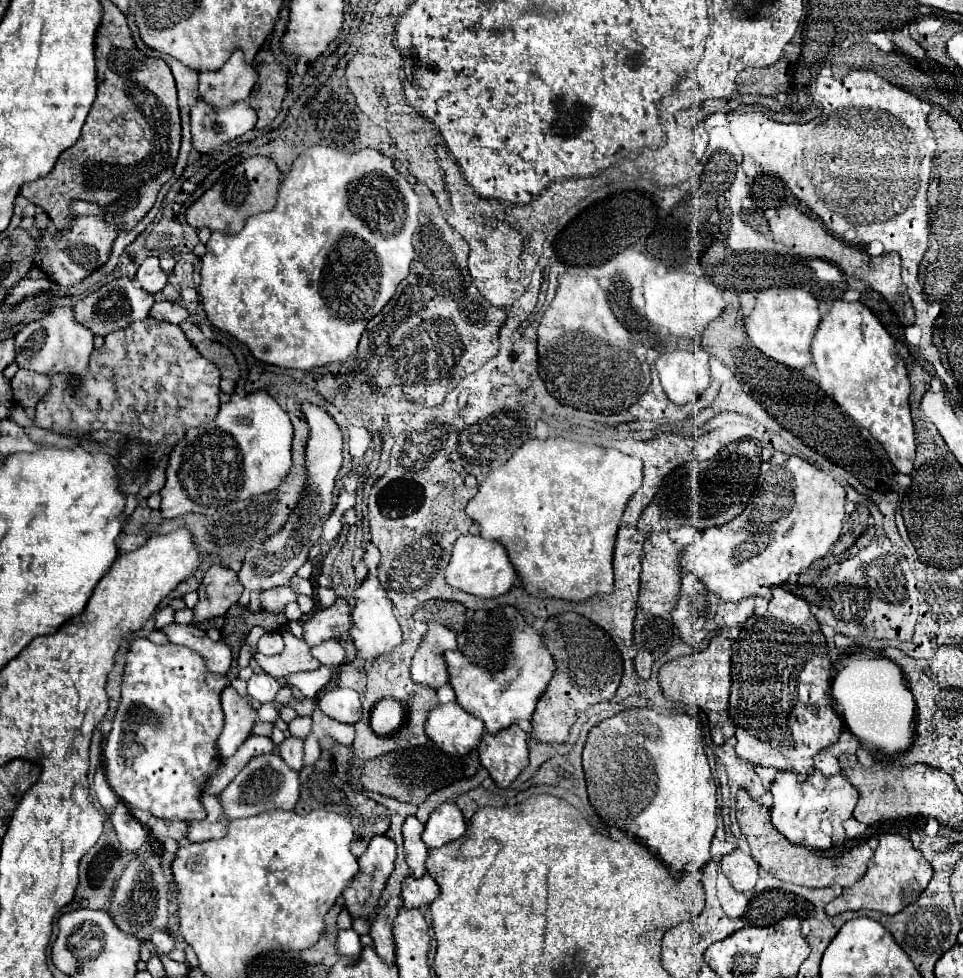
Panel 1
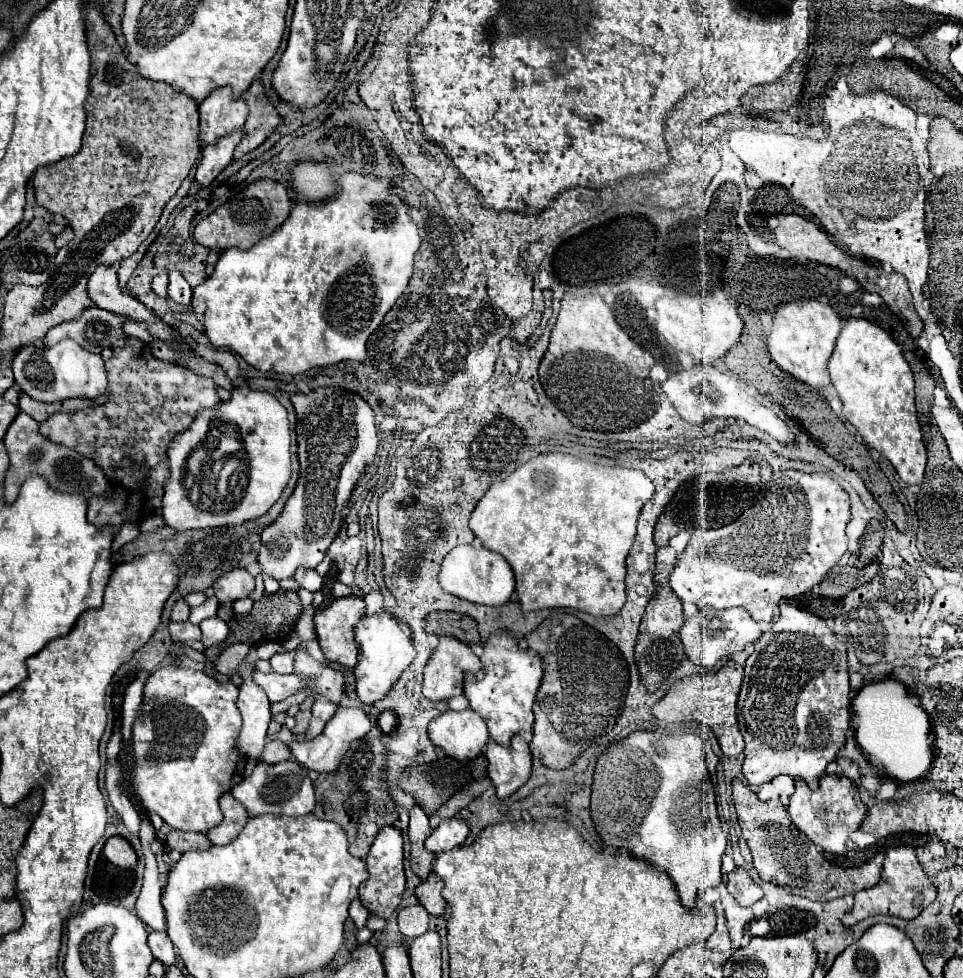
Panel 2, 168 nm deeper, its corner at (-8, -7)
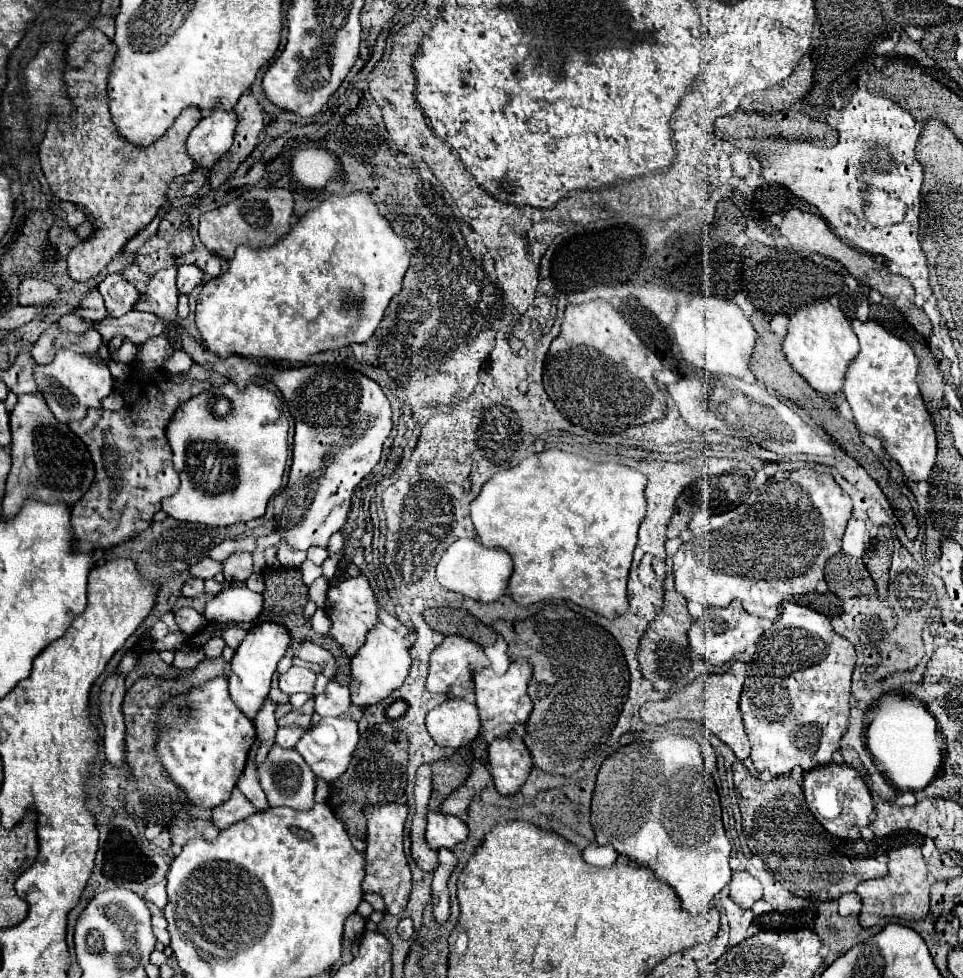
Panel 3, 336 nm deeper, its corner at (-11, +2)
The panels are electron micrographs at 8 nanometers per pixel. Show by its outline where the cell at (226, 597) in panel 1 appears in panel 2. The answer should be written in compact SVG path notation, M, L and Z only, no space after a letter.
M234 568L220 576L212 588L220 602L246 598L254 590L254 576L244 568Z

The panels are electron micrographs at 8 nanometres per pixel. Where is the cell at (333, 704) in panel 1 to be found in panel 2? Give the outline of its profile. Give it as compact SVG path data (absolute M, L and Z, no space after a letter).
M340 706L340 710L326 724L326 728L324 728L324 732L320 736L316 736L314 740L302 742L302 744L298 740L294 740L294 742L290 742L290 750L292 750L292 756L296 758L296 762L302 764L308 770L314 770L314 772L336 772L344 752L348 752L348 748L350 748L350 742L362 738L368 730L370 730L370 720L360 708L342 708Z

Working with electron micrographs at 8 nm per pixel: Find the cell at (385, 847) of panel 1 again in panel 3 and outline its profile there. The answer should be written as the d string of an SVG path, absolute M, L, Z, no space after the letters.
M397 803L373 805L365 809L365 817L367 817L367 851L365 851L367 865L363 891L381 895L387 905L387 913L399 915L403 913L411 893L411 869L403 853L403 827L407 819L407 805Z

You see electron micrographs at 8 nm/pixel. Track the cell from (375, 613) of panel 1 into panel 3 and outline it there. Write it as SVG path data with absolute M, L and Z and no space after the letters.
M381 621L367 633L365 645L357 651L357 655L351 659L351 701L361 707L369 707L373 703L379 703L385 699L391 691L395 691L403 679L409 673L411 655L409 647L405 643L405 635L397 629L389 629Z

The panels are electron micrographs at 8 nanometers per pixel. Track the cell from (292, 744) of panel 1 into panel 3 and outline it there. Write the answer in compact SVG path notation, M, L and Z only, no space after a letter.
M329 681L327 683L327 689L321 695L315 695L315 711L321 717L343 715L349 705L351 705L349 689L347 687L341 687L335 681Z

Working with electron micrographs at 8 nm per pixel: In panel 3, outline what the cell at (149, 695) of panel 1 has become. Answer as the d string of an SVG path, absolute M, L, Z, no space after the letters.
M213 677L165 701L157 715L157 757L169 779L197 809L215 809L229 799L255 741L255 725L231 701L227 685L227 677Z

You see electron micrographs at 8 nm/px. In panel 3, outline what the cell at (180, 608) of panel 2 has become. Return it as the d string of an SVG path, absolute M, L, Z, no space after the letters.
M189 579L181 589L183 597L197 597L201 593L203 593L203 579Z

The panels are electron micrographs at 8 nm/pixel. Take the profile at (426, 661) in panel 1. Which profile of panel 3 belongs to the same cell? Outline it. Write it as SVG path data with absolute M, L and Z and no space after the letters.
M449 635L445 641L431 653L431 665L429 665L429 675L427 675L427 691L431 693L451 693L463 697L465 693L473 691L473 671L489 667L489 659L485 657L483 649L459 635Z

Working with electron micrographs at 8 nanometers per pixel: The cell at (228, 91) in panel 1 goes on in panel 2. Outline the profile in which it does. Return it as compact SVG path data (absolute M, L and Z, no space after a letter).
M218 88L210 92L210 96L198 108L200 108L200 134L198 134L200 148L216 144L220 138L232 134L234 130L240 130L248 116L246 102L242 98L234 102L230 88Z

